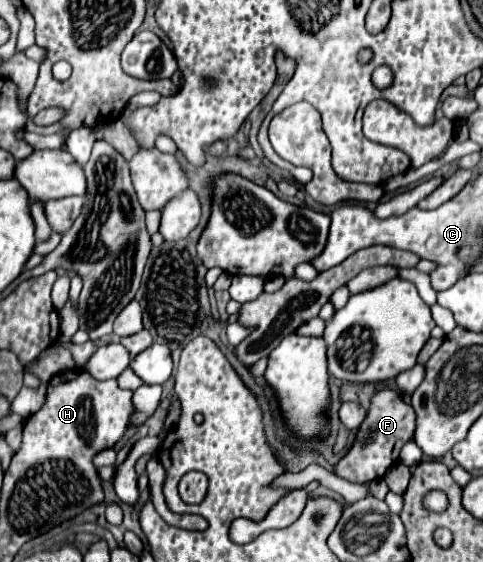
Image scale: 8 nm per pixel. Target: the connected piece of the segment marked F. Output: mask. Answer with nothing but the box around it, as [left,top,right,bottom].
[334,389,416,483]

